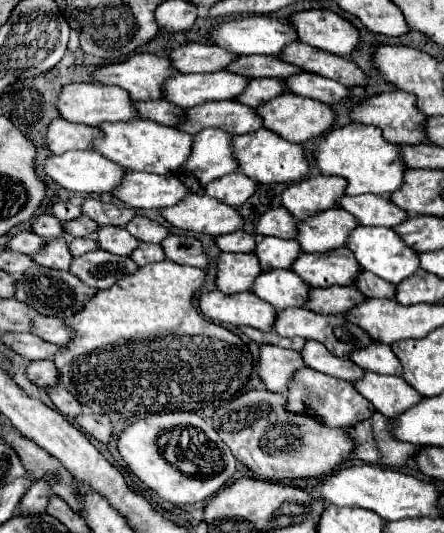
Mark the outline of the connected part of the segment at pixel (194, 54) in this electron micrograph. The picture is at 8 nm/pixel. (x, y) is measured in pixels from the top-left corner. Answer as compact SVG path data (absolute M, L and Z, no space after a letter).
M186 42L176 46L170 54L170 66L180 74L190 72L218 72L226 68L236 56L228 50L210 46L210 44L198 44L198 42Z

